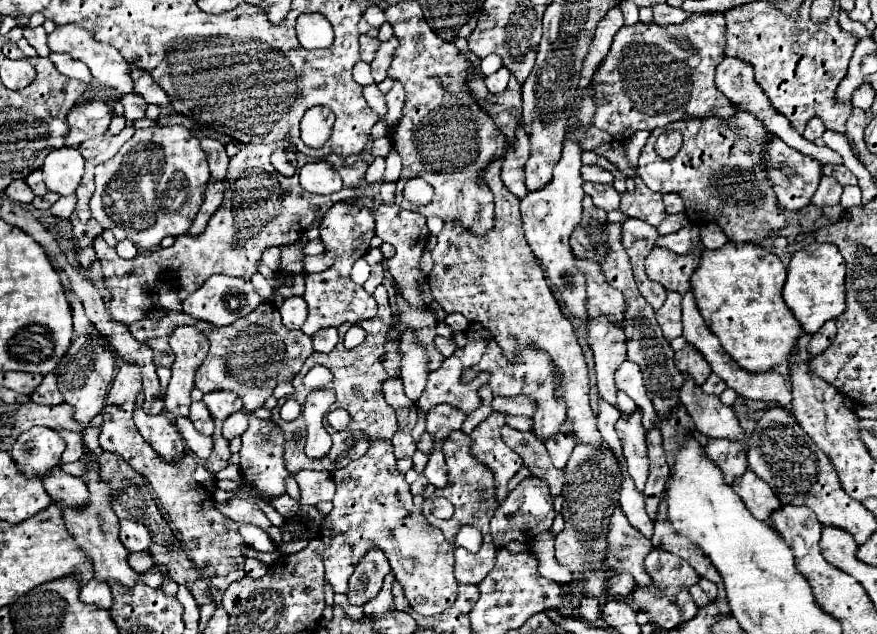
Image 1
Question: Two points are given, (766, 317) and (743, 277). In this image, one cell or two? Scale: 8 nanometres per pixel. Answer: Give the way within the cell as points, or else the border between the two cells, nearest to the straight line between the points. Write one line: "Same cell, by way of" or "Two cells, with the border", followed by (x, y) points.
Same cell, by way of (743, 311), (743, 296)

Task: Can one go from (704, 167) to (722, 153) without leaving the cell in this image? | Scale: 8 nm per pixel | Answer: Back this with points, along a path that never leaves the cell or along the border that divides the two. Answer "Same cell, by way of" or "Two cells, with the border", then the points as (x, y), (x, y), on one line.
Same cell, by way of (709, 163)

